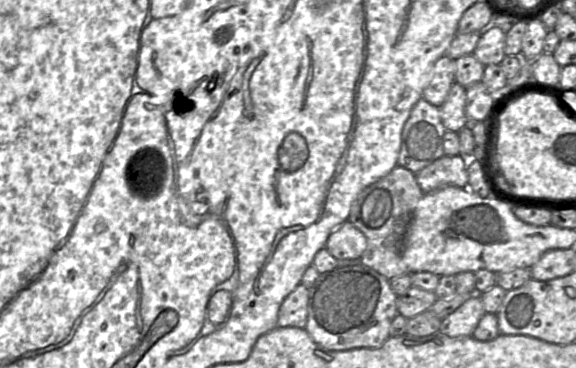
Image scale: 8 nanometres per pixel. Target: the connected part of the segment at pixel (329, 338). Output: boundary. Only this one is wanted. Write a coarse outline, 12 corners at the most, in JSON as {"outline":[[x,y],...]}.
{"outline":[[337,260],[309,290],[327,350],[377,348],[397,316],[389,280]]}

